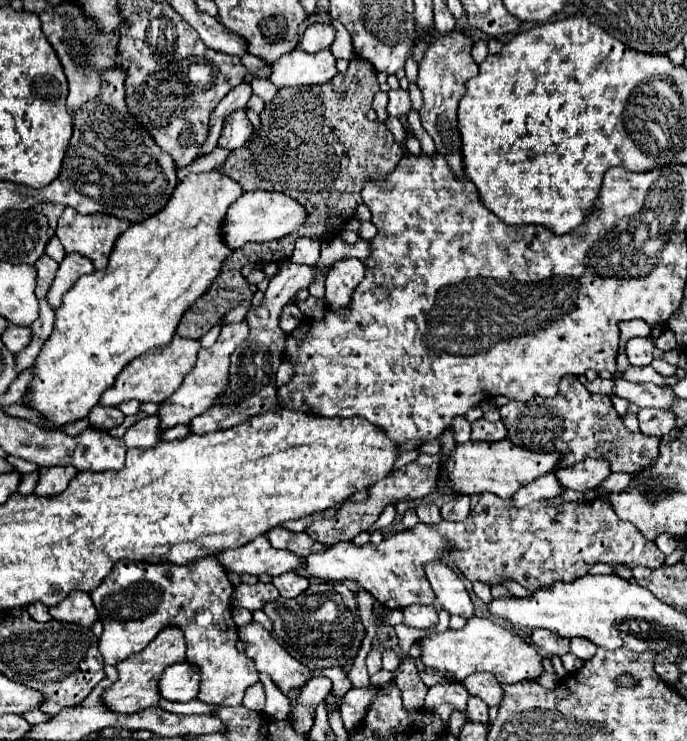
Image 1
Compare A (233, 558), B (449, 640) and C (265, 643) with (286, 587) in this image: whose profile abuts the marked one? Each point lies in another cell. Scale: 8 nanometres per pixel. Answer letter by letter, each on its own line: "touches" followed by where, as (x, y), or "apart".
A: touches (284, 573)
B: apart
C: apart

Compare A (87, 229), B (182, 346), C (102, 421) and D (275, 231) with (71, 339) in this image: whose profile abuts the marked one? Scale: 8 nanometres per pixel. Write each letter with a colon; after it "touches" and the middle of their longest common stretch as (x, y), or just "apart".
A: touches (112, 249)
B: touches (130, 361)
C: touches (91, 408)
D: touches (222, 221)

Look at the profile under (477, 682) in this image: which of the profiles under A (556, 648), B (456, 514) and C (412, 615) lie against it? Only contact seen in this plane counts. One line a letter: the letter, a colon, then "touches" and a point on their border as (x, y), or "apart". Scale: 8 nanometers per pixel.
A: apart
B: apart
C: apart

